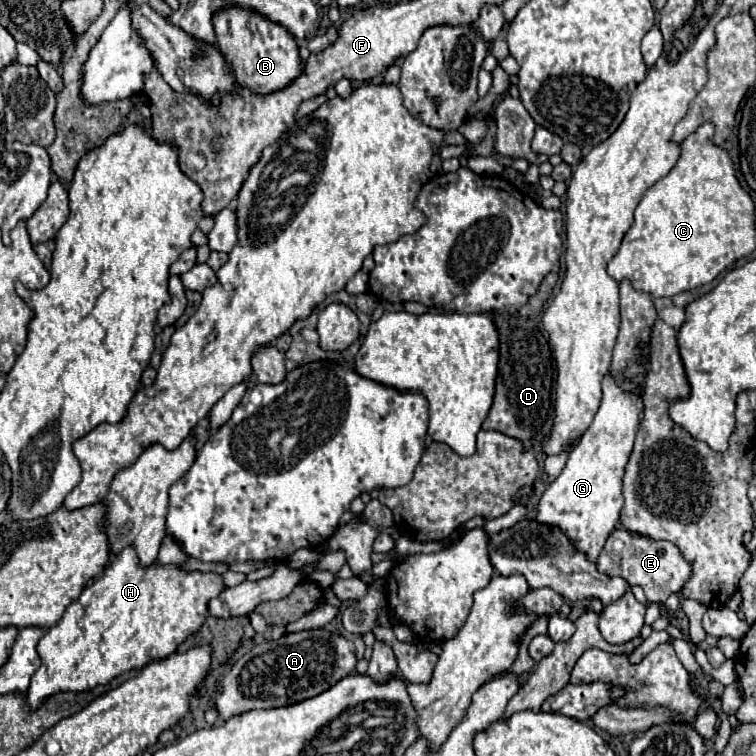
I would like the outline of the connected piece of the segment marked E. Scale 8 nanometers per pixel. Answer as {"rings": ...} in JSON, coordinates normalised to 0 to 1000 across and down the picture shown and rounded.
{"rings":[[[827,700],[811,702],[790,739],[790,753],[806,763],[824,763],[832,774],[853,782],[858,798],[880,798],[885,787],[898,784],[917,761],[917,747],[906,742],[901,729],[885,716],[866,716],[858,710],[837,708]]]}

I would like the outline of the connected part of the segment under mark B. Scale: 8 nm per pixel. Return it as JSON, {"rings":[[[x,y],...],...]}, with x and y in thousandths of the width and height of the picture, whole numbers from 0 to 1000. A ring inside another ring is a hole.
{"rings":[[[313,9],[295,12],[282,22],[282,33],[287,60],[300,81],[300,91],[308,97],[316,115],[335,118],[335,123],[364,123],[366,118],[377,118],[377,112],[382,112],[382,107],[396,102],[398,91],[403,91],[396,62],[380,38],[348,25],[335,15]]]}

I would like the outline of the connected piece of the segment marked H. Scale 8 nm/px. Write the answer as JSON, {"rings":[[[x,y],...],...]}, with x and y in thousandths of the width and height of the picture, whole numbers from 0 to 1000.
{"rings":[[[176,724],[163,726],[136,755],[139,761],[110,779],[81,821],[49,851],[54,882],[30,917],[38,940],[73,917],[123,914],[152,896],[224,869],[274,819],[274,798],[295,782],[290,761],[247,758],[231,747],[184,750]]]}

